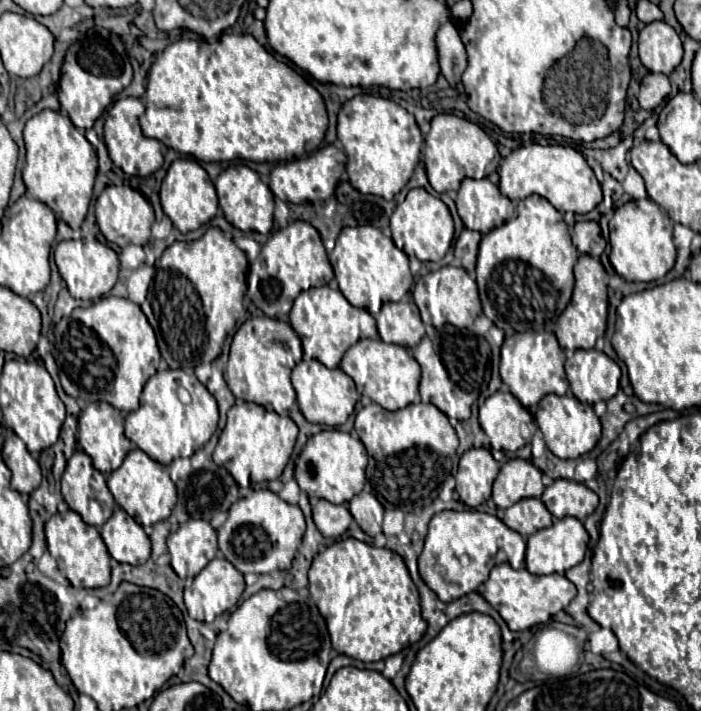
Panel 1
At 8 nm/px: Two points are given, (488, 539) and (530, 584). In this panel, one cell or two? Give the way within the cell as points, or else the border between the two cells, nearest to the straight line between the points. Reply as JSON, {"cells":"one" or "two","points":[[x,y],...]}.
{"cells":"two","points":[[481,589],[483,584],[486,583],[486,581],[489,579],[490,571],[497,564],[508,562],[514,569],[521,569],[524,567]]}

